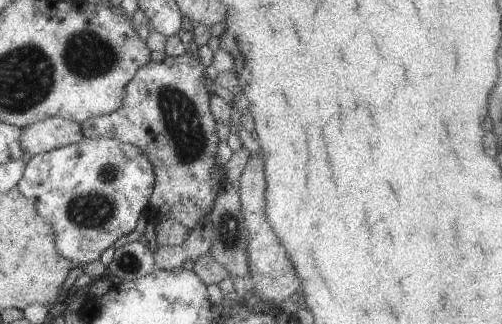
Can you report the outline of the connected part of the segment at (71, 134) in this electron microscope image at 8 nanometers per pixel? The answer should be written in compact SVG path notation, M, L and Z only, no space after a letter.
M57 117L34 122L23 127L20 132L20 143L25 157L43 154L83 139L79 124Z

